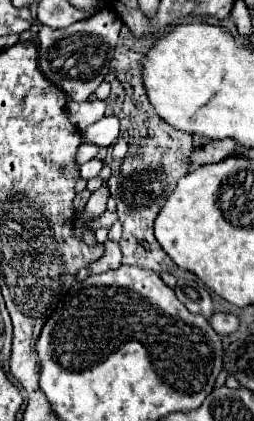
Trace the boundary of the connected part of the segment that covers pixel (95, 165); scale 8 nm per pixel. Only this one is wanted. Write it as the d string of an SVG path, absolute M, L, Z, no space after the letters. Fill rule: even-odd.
M91 159L91 161L87 161L85 165L81 165L81 177L83 177L85 181L89 181L89 179L97 177L101 169L103 169L103 161L99 161L99 159Z

